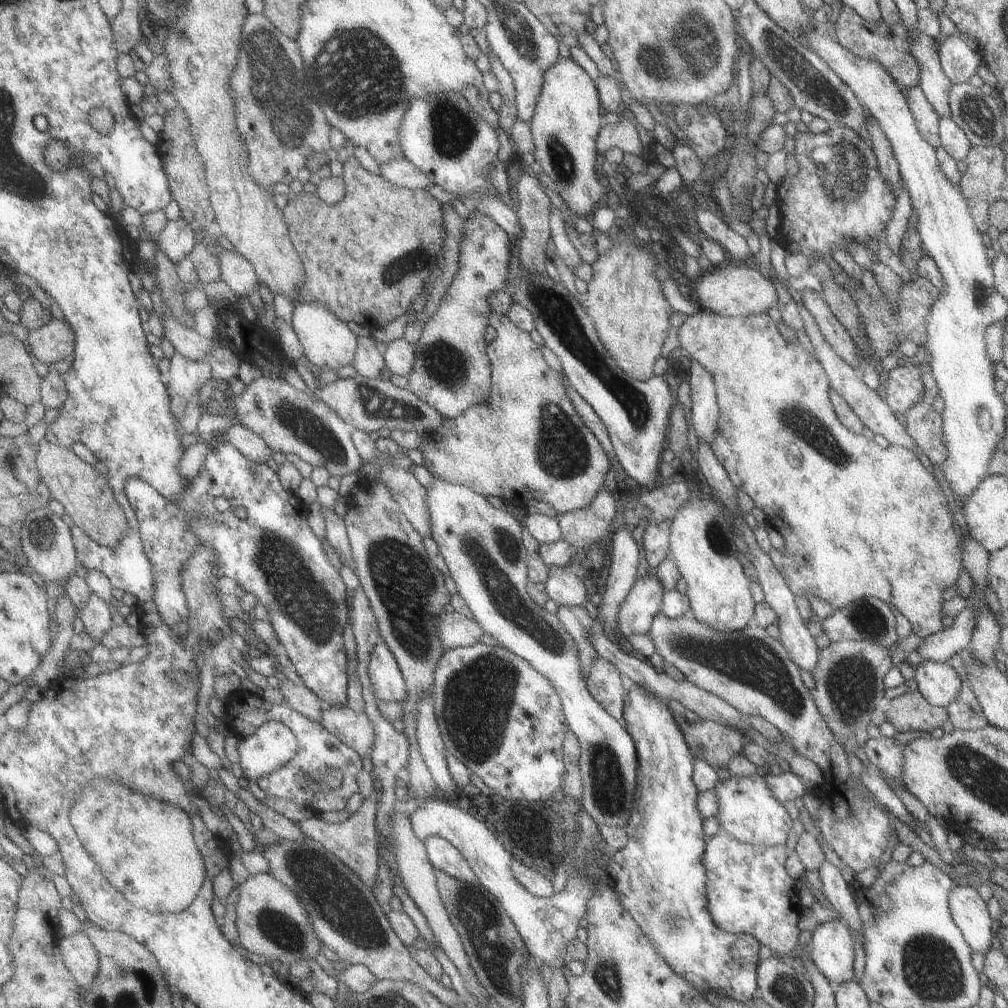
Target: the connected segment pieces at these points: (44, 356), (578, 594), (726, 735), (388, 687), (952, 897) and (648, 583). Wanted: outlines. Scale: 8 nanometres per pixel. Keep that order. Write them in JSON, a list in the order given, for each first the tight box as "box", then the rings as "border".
[{"box":[28,319,78,366],"border":[[[53,319],[42,328],[34,329],[28,345],[34,356],[49,366],[66,360],[77,350],[78,336],[68,320]]]},{"box":[544,566,588,606],"border":[[[548,566],[548,578],[544,583],[547,595],[559,606],[580,606],[586,601],[588,591],[574,569]]]},{"box":[674,716,748,769],"border":[[[674,716],[678,728],[684,734],[684,740],[695,760],[704,760],[715,769],[727,768],[732,756],[743,754],[742,748],[748,742],[744,732],[738,732],[730,726],[710,720],[688,722],[685,716]]]},{"box":[370,640,409,702],"border":[[[380,640],[370,660],[370,676],[376,696],[384,702],[404,702],[409,698],[409,684],[397,656]]]},{"box":[948,884,994,954],"border":[[[954,884],[948,894],[950,914],[960,929],[962,938],[974,952],[986,954],[992,948],[994,923],[990,918],[987,903],[976,887]]]},{"box":[618,573,664,639],"border":[[[654,573],[638,577],[618,611],[620,637],[627,639],[634,634],[648,634],[654,616],[662,608],[662,590],[664,588]]]}]

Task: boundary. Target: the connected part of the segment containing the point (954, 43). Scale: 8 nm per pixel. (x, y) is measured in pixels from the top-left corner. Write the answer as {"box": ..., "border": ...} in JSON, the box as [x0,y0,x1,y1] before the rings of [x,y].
{"box":[938,31,981,84],"border":[[[958,31],[939,44],[938,56],[942,72],[952,84],[968,83],[980,66],[981,56],[960,38]]]}

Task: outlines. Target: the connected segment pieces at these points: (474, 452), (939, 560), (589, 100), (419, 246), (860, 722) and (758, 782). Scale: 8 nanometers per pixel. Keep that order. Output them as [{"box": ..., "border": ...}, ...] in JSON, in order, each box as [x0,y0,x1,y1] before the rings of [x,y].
[{"box":[421,314,610,515],"border":[[[493,314],[490,316],[490,324],[494,326],[496,330],[496,337],[493,342],[489,344],[489,361],[492,365],[492,383],[490,384],[490,394],[486,398],[484,407],[472,407],[463,412],[461,415],[456,416],[456,418],[446,419],[444,426],[438,430],[438,432],[432,433],[431,435],[424,435],[424,448],[421,448],[421,452],[425,457],[426,468],[438,478],[442,480],[448,480],[448,482],[453,482],[454,484],[459,484],[462,486],[468,486],[468,488],[473,488],[474,492],[481,494],[482,496],[493,496],[493,497],[503,497],[506,498],[508,495],[517,494],[525,500],[526,502],[530,500],[542,500],[546,502],[556,510],[558,515],[572,512],[573,510],[580,510],[581,508],[586,508],[590,506],[590,502],[594,500],[594,497],[604,486],[604,481],[606,480],[606,472],[610,470],[610,460],[602,448],[602,444],[598,442],[594,433],[582,422],[572,400],[568,398],[566,394],[566,386],[569,385],[568,380],[560,378],[558,372],[554,372],[548,362],[544,360],[542,352],[540,352],[540,346],[532,340],[530,334],[518,328],[517,325],[513,323],[505,314]]]},{"box":[678,309,963,638],"border":[[[697,309],[697,312],[688,316],[682,326],[678,328],[678,340],[680,342],[679,351],[689,361],[702,364],[714,378],[720,412],[715,438],[711,443],[716,458],[726,469],[737,490],[746,492],[755,506],[764,512],[767,523],[771,525],[772,518],[780,518],[780,528],[776,528],[776,530],[784,538],[785,551],[782,553],[774,549],[769,557],[795,596],[810,594],[814,599],[829,603],[836,610],[842,610],[861,598],[876,597],[886,604],[892,604],[900,611],[904,618],[910,622],[914,634],[925,638],[942,630],[943,615],[940,611],[944,603],[942,592],[957,584],[963,568],[961,565],[960,534],[956,533],[956,529],[953,527],[954,515],[948,506],[941,482],[934,476],[934,473],[929,472],[920,463],[916,453],[899,445],[889,445],[884,448],[863,434],[854,434],[842,426],[830,402],[831,387],[824,367],[819,363],[815,354],[806,350],[800,341],[790,342],[785,336],[782,336],[781,328],[768,314],[729,317],[706,309]]]},{"box":[529,57,606,228],"border":[[[562,57],[546,69],[529,122],[535,146],[533,155],[537,170],[566,202],[564,222],[568,228],[574,227],[576,218],[587,218],[606,194],[596,176],[596,136],[605,125],[603,116],[595,81],[571,57]]]},{"box":[283,157,447,331],"border":[[[356,157],[344,166],[348,196],[342,202],[326,204],[317,192],[302,191],[283,210],[294,244],[305,261],[307,279],[300,288],[298,302],[320,302],[342,320],[356,322],[370,331],[381,330],[410,312],[410,306],[426,292],[428,280],[438,270],[447,237],[444,206],[429,190],[398,186],[364,168]]]},{"box":[809,640,894,755],"border":[[[864,640],[831,641],[820,649],[818,662],[812,672],[814,688],[809,689],[809,695],[820,710],[828,730],[846,754],[855,755],[858,747],[864,750],[866,742],[872,737],[868,734],[872,712],[884,697],[882,680],[894,666],[890,655],[889,649]]]},{"box":[713,775,793,846],"border":[[[765,775],[734,776],[724,782],[718,781],[713,788],[718,796],[718,812],[716,820],[724,832],[746,844],[762,844],[762,846],[778,846],[785,844],[792,831],[793,820],[790,819],[786,807],[772,796]]]}]

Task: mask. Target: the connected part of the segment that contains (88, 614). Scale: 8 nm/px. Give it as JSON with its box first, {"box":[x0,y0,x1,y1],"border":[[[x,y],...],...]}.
{"box":[81,594,114,644],"border":[[[98,594],[92,596],[92,600],[82,608],[81,618],[85,624],[85,632],[87,632],[96,642],[102,644],[106,633],[114,628],[114,612],[112,606],[100,598]]]}

